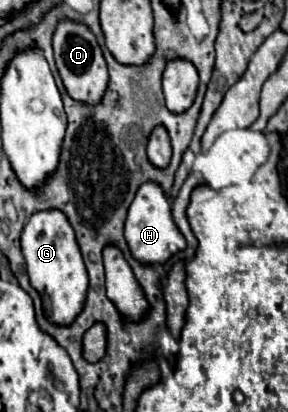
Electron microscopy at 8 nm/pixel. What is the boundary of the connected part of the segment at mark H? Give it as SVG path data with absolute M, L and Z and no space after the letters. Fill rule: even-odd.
M146 181L138 187L136 197L134 197L134 201L128 209L128 217L126 217L126 241L128 241L132 255L140 263L146 263L146 265L164 263L164 261L168 261L170 255L174 255L176 251L182 251L186 247L186 239L178 231L178 227L172 219L170 201L158 183Z

